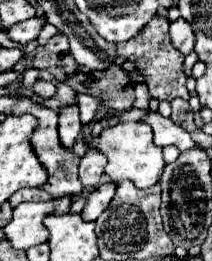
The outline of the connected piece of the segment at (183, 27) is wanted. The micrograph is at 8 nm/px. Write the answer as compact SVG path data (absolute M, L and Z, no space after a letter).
M184 18L170 22L170 38L172 38L172 44L176 46L176 50L180 50L182 54L192 52L194 32L192 32L192 26Z

